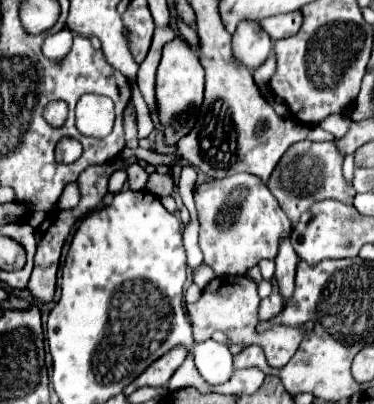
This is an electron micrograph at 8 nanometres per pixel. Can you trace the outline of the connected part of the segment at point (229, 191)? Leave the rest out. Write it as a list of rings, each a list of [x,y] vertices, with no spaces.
[[[238,174],[204,182],[196,186],[194,200],[200,222],[200,250],[216,276],[242,276],[260,260],[274,260],[278,240],[290,234],[288,216],[256,176]]]

